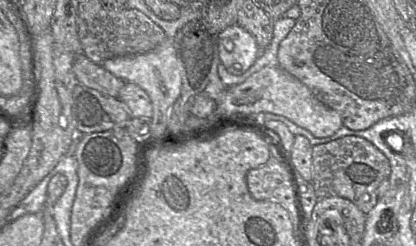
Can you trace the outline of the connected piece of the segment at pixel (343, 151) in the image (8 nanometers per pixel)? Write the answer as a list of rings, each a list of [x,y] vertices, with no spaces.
[[[344,136],[329,143],[312,146],[312,185],[318,199],[341,197],[367,214],[378,201],[379,184],[388,179],[391,166],[386,156],[368,140]]]

